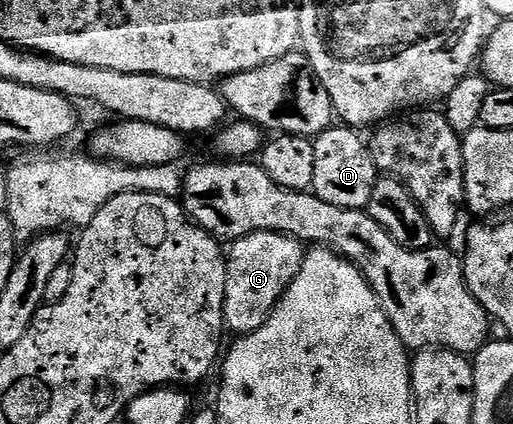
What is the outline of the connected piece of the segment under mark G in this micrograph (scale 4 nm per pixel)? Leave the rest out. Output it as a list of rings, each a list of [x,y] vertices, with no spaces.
[[[255,232],[231,241],[226,252],[228,281],[224,299],[224,322],[229,333],[236,332],[237,337],[249,336],[268,321],[282,294],[298,274],[305,251],[301,241],[282,232]]]

